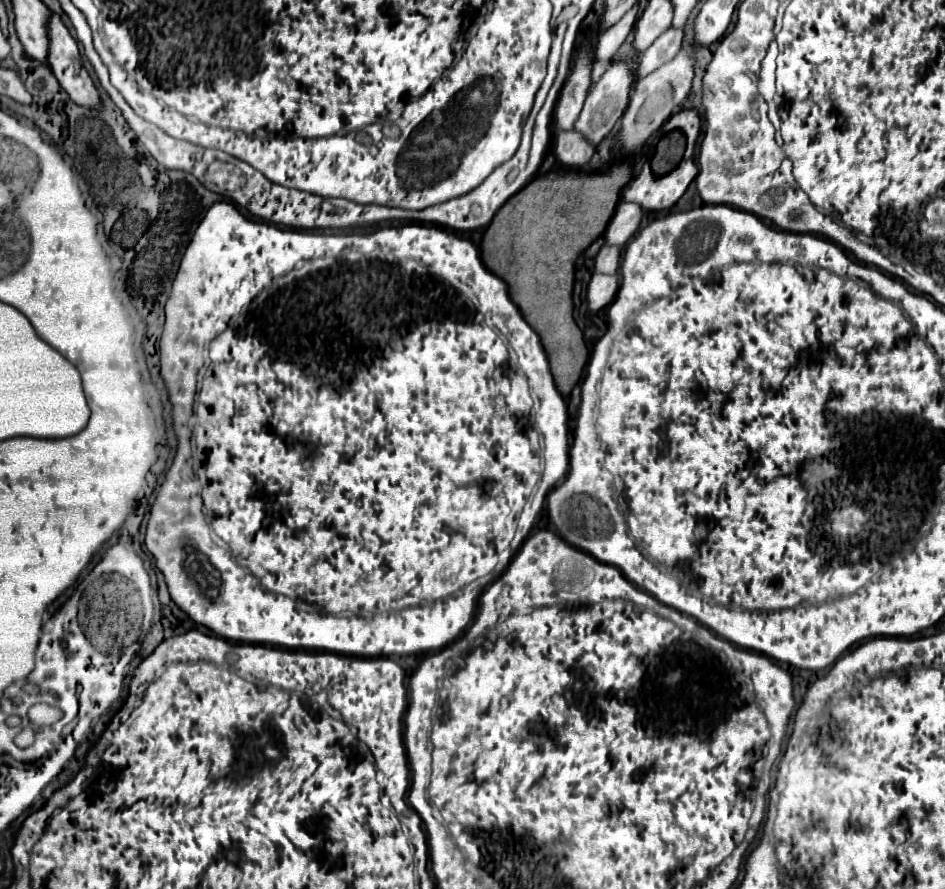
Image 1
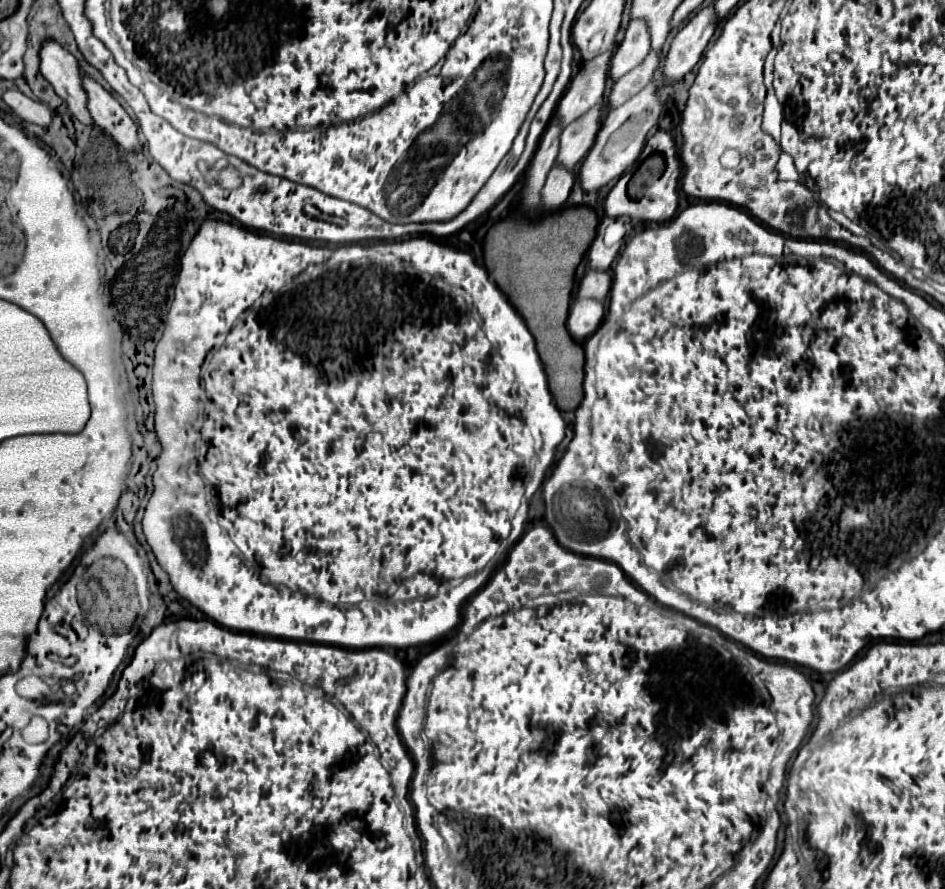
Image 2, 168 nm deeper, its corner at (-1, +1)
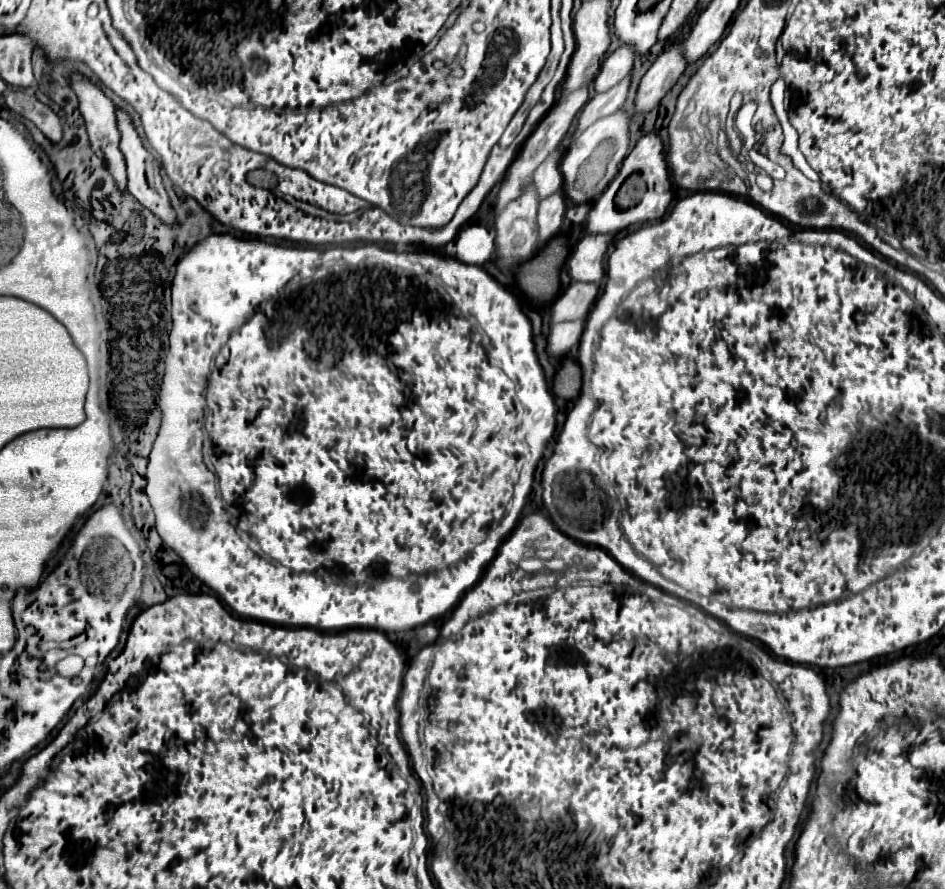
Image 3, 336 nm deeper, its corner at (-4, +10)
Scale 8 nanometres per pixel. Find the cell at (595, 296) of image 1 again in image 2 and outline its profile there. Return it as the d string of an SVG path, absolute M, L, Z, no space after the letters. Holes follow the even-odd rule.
M575 301L569 309L569 317L565 321L567 333L573 341L583 343L585 337L591 337L603 319L603 303L599 301Z

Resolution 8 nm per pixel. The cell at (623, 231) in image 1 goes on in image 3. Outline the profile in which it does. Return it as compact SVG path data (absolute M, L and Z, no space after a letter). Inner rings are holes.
M584 234L566 262L570 278L574 282L600 282L604 276L604 256L610 242L612 234Z

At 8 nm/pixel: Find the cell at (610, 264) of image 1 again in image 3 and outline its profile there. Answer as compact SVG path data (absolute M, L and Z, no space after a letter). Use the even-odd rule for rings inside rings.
M570 284L564 294L552 304L550 318L552 322L562 320L576 320L586 318L592 310L592 304L596 302L600 292L600 284Z

